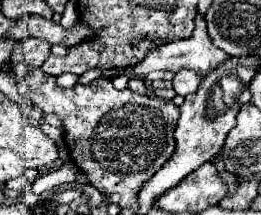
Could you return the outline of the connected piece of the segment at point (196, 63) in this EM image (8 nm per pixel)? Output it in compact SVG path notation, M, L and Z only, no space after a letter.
M197 16L197 28L191 38L177 40L163 44L159 48L153 48L143 62L133 66L135 74L147 74L151 70L183 70L189 68L197 72L199 76L209 74L219 64L227 62L231 56L223 54L223 50L215 48L207 30L201 26L205 22L201 16Z

